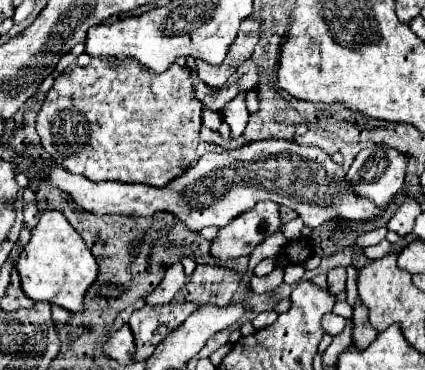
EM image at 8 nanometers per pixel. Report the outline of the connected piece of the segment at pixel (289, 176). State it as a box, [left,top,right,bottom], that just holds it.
[18,139,386,233]

